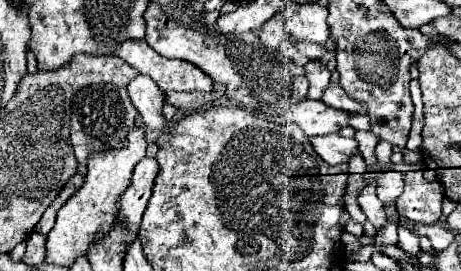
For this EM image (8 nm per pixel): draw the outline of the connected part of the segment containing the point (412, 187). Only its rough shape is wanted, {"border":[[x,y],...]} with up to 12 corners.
{"border":[[422,170],[404,173],[398,213],[436,223],[445,196]]}

